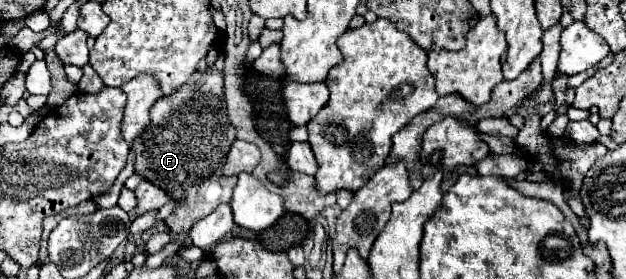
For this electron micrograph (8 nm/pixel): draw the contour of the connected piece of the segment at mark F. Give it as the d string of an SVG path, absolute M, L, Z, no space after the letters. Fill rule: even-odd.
M208 68L204 74L194 72L194 76L172 96L166 96L158 100L152 108L152 128L148 128L140 138L134 140L132 148L136 150L136 172L142 174L146 180L156 184L158 188L166 190L170 198L178 200L176 210L172 216L168 216L164 222L168 228L176 234L186 234L190 230L190 224L194 224L198 218L204 218L212 210L216 210L222 202L230 202L232 190L236 186L236 176L224 176L220 172L220 158L208 154L208 144L232 144L234 142L234 126L230 124L226 116L226 102L222 94L224 78L222 72L216 68Z

